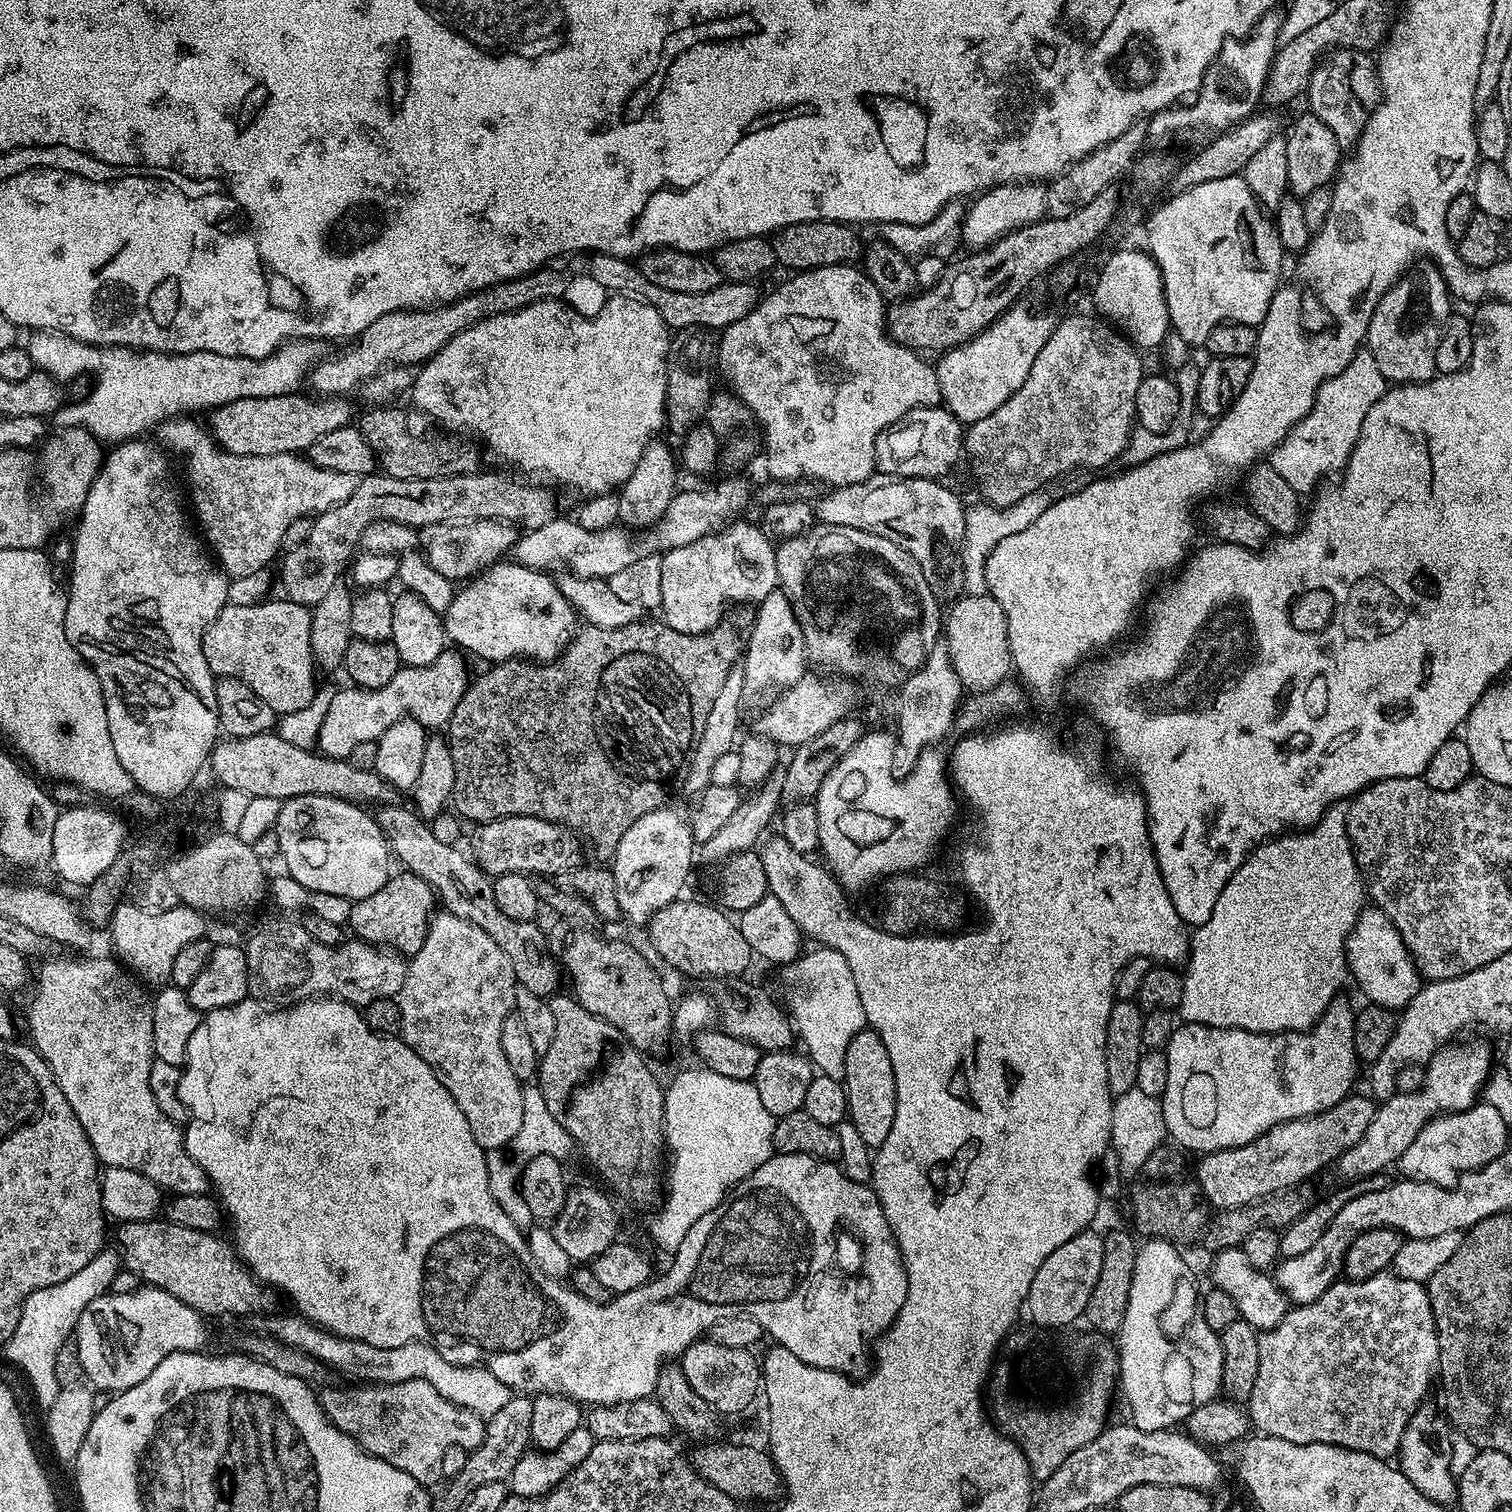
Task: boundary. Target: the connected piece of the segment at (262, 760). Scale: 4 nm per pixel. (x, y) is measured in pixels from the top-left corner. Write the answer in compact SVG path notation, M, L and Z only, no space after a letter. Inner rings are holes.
M279 731L254 734L250 738L224 738L213 747L210 757L210 769L221 780L221 785L230 790L242 790L250 798L256 796L260 800L276 800L283 802L295 796L333 796L339 800L349 800L361 806L379 806L393 799L394 790L375 770L357 768L348 760L334 760L319 751L307 752L300 744L279 736Z

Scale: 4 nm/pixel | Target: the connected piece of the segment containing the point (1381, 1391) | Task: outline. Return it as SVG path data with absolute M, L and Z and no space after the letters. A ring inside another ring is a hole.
M1382 1271L1374 1278L1365 1280L1348 1280L1330 1285L1326 1294L1322 1294L1314 1302L1293 1307L1284 1321L1278 1326L1259 1333L1258 1342L1258 1376L1254 1382L1254 1390L1246 1401L1250 1424L1257 1433L1274 1438L1282 1438L1295 1444L1333 1444L1339 1448L1358 1450L1362 1454L1370 1454L1381 1458L1392 1458L1397 1455L1400 1439L1408 1425L1408 1419L1425 1403L1424 1395L1428 1392L1428 1383L1433 1383L1438 1372L1440 1351L1436 1337L1436 1323L1432 1317L1432 1307L1427 1287L1421 1281L1407 1280L1395 1274Z

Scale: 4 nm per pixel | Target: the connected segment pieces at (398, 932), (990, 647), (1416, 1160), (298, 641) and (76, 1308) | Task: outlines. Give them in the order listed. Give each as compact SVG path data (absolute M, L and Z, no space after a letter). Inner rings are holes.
M400 870L397 876L396 873L389 875L388 881L382 886L382 890L370 894L370 898L362 898L353 903L347 927L352 928L351 935L355 939L363 940L366 944L387 946L399 952L401 956L411 958L414 954L418 954L418 950L422 950L422 942L428 933L428 921L432 919L437 904L436 893L421 876L416 875L415 872Z
M987 594L982 596L961 595L959 599L951 605L952 608L947 609L946 619L942 624L942 640L948 645L948 653L950 654L950 662L954 666L954 674L958 674L961 689L972 691L972 694L980 694L976 692L995 693L996 689L1005 683L1004 680L1013 671L1012 655L1010 654L1010 634L1008 633L1008 619L1002 610L1002 606L998 606L998 602L994 597Z
M1478 1102L1465 1112L1434 1116L1421 1128L1418 1138L1406 1146L1398 1161L1399 1175L1406 1180L1451 1186L1466 1172L1494 1162L1510 1142L1509 1125L1494 1106Z
M268 600L265 604L235 604L229 602L224 609L210 622L202 638L202 654L206 654L206 662L212 675L217 678L238 678L270 706L281 717L292 716L295 712L304 712L312 704L316 696L316 672L318 665L312 656L310 638L312 626L311 611L303 604L295 604L292 600Z
M105 1250L99 1252L78 1274L70 1274L66 1282L46 1286L30 1298L22 1306L22 1318L18 1318L18 1330L3 1345L2 1352L5 1352L22 1371L28 1375L28 1380L32 1383L32 1392L36 1395L36 1400L41 1404L41 1409L47 1410L54 1406L54 1398L58 1398L60 1393L60 1383L54 1374L54 1362L58 1358L58 1350L75 1333L76 1323L94 1298L105 1295L114 1282L116 1275L121 1272L122 1260L115 1251Z

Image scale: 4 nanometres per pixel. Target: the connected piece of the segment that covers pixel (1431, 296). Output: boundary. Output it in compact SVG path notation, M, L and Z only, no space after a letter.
M1424 266L1413 267L1401 276L1400 281L1380 299L1370 318L1366 348L1374 354L1378 370L1382 370L1385 381L1392 386L1425 384L1437 375L1438 338L1442 338L1442 330L1454 312L1454 300L1440 269L1420 267Z

